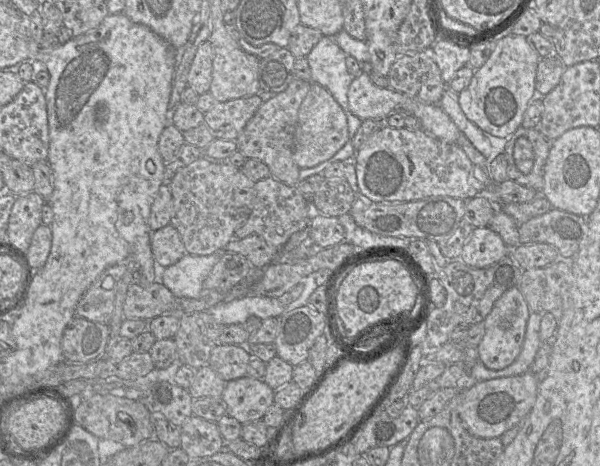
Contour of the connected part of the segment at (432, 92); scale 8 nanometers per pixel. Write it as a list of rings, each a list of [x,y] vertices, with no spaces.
[[[433,48],[398,55],[386,77],[390,89],[426,104],[439,104],[447,87]]]

